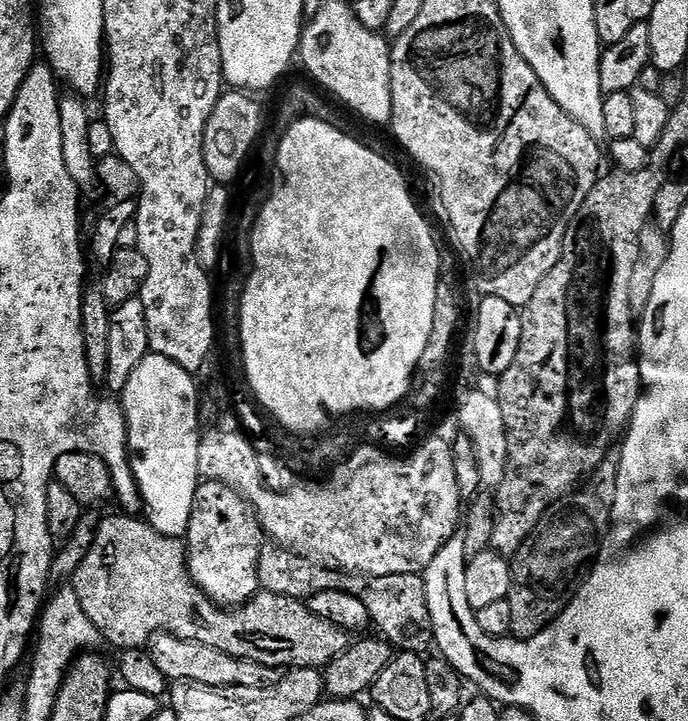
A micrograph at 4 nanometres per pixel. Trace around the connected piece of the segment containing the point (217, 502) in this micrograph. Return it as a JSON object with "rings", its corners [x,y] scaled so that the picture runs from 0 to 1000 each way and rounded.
{"rings":[[[297,666],[289,671],[282,685],[282,707],[276,713],[270,739],[273,789],[285,811],[315,840],[352,840],[379,820],[378,803],[372,792],[385,757],[384,732],[372,716],[372,706],[350,682],[315,666]]]}

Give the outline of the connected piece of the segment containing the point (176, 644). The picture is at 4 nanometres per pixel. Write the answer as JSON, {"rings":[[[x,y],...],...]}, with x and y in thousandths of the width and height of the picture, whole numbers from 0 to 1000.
{"rings":[[[235,877],[221,883],[218,903],[230,929],[241,935],[246,946],[251,943],[275,943],[294,946],[299,951],[318,954],[394,954],[413,943],[414,928],[381,924],[375,918],[353,915],[344,910],[328,907],[323,902],[311,902],[305,896],[294,896],[281,888],[262,888],[246,877]]]}

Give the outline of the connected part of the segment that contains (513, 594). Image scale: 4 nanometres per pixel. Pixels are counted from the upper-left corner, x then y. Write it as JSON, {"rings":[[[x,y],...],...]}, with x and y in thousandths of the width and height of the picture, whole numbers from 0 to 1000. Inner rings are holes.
{"rings":[[[885,635],[866,648],[866,653],[836,680],[818,688],[794,707],[778,735],[767,742],[743,778],[744,817],[737,832],[741,835],[741,878],[751,888],[776,885],[797,865],[805,864],[817,846],[837,828],[852,798],[852,789],[872,770],[875,745],[890,724],[890,703],[895,695],[895,652],[898,644]]]}

